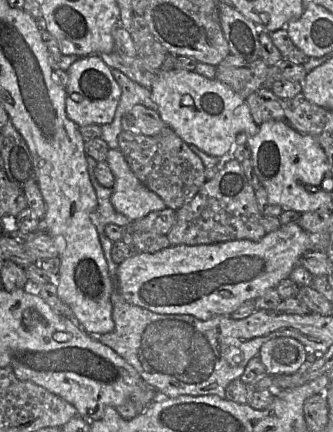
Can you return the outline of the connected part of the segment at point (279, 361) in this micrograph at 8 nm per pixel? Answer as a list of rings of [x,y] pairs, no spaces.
[[[276,337],[272,338],[260,347],[258,357],[264,365],[267,374],[270,375],[290,375],[298,370],[300,365],[301,352],[298,349],[297,340],[292,337]]]

